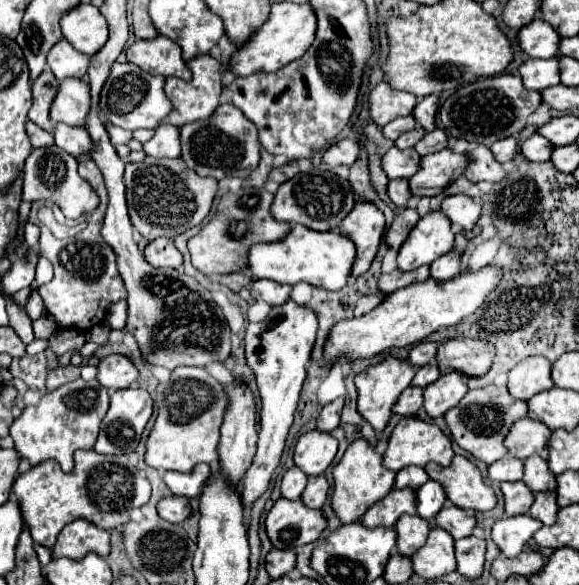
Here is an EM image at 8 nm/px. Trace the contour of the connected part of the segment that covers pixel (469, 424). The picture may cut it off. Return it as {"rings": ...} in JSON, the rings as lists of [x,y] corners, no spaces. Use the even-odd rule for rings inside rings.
{"rings":[[[487,385],[481,389],[471,389],[451,411],[447,411],[445,419],[447,419],[447,425],[449,425],[451,435],[457,441],[457,445],[461,449],[469,451],[475,459],[491,465],[493,461],[499,461],[507,455],[507,447],[503,441],[505,441],[511,425],[515,421],[527,417],[527,413],[529,413],[527,403],[521,399],[513,399],[511,393],[507,391],[507,387]]]}

